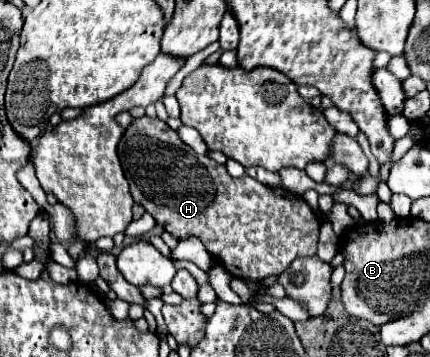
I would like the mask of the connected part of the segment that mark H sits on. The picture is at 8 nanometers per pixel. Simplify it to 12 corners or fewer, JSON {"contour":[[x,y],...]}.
{"contour":[[166,122],[118,144],[134,202],[232,278],[316,254],[302,196],[234,180]]}

